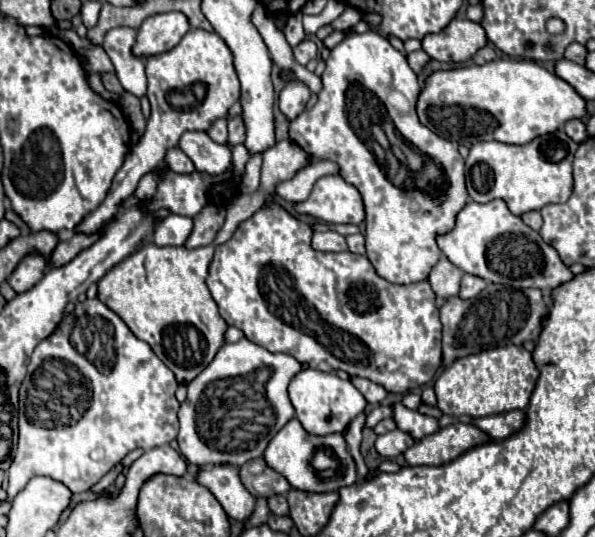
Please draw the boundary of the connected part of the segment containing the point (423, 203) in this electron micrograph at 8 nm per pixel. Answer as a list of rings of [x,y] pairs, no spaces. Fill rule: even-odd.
[[[349,30],[347,36],[331,50],[321,80],[323,90],[317,94],[317,104],[289,124],[291,140],[315,160],[337,162],[345,182],[353,184],[361,192],[367,210],[367,258],[375,272],[393,284],[427,280],[431,268],[441,258],[437,236],[453,230],[459,210],[469,200],[465,190],[465,160],[455,144],[445,138],[437,138],[437,134],[417,122],[415,104],[421,84],[417,74],[409,68],[405,54],[395,50],[385,36],[377,32],[357,34]],[[375,104],[385,108],[387,118],[393,120],[403,138],[407,138],[419,148],[419,152],[427,154],[443,168],[447,186],[439,196],[427,196],[427,193],[416,188],[395,188],[387,180],[373,152],[359,136],[363,130],[363,120],[369,120],[369,114],[375,114]]]

